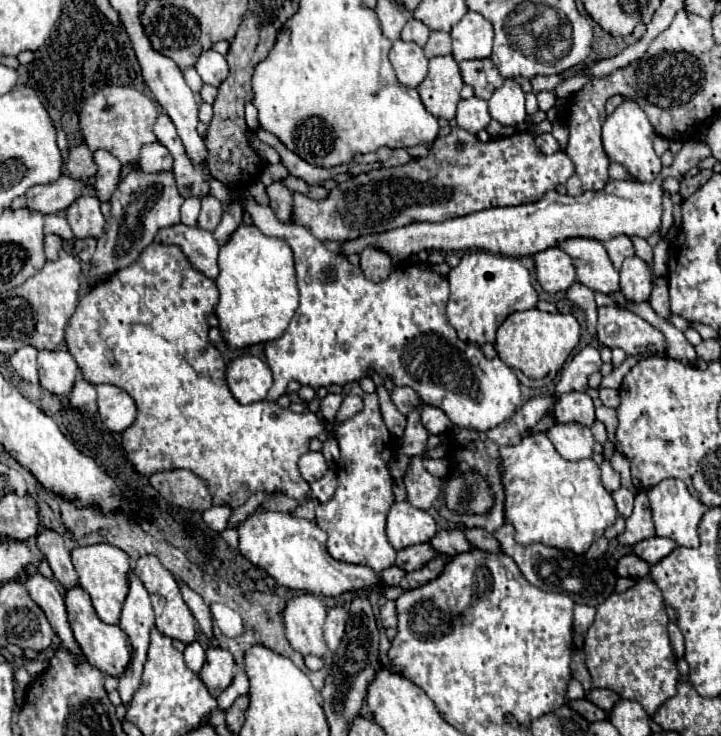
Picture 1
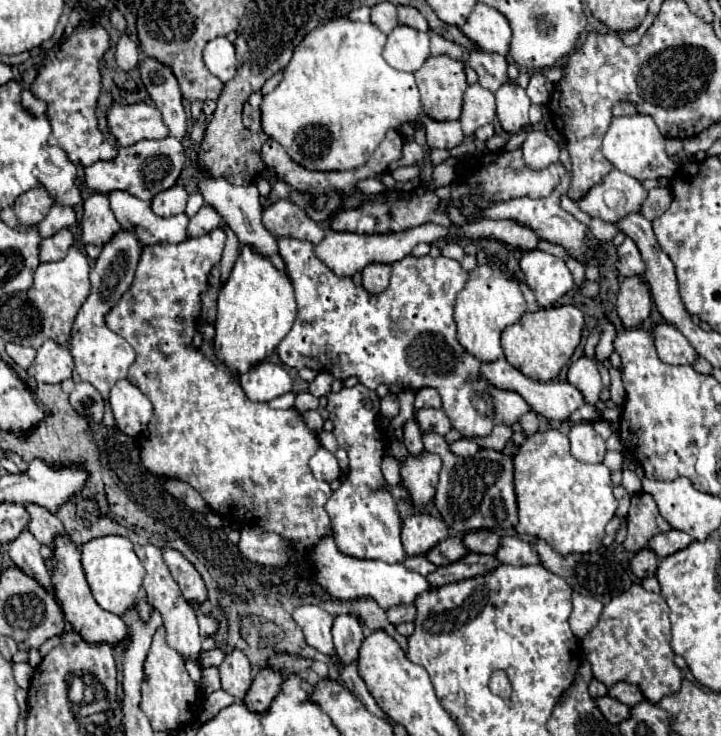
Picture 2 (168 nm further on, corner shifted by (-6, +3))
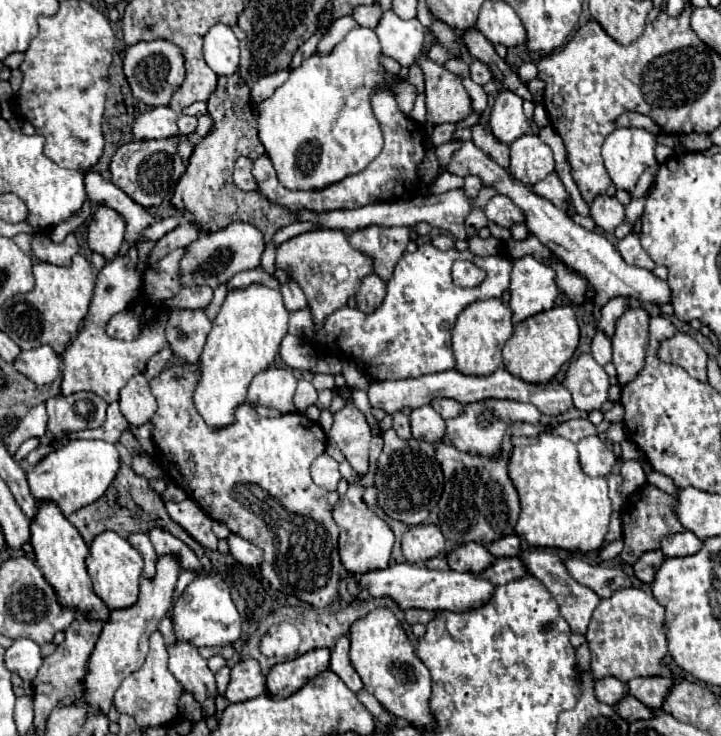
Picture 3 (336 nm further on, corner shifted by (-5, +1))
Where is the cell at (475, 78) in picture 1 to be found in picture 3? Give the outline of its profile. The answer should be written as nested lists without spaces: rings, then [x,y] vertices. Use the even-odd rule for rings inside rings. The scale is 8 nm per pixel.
[[[473,60],[473,64],[471,64],[471,80],[473,80],[475,84],[483,86],[483,84],[487,84],[491,78],[493,78],[493,74],[491,74],[489,66],[487,66],[485,62]]]

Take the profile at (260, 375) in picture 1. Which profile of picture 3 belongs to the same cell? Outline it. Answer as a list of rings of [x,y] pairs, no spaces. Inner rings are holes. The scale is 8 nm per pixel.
[[[269,366],[267,370],[259,372],[249,384],[247,400],[251,404],[277,408],[287,414],[287,412],[295,412],[293,406],[295,388],[297,388],[297,380],[287,368]]]

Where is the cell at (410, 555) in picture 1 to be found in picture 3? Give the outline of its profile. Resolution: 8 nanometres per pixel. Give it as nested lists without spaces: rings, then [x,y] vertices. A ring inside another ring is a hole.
[[[465,542],[457,544],[451,552],[445,554],[447,564],[455,572],[481,572],[485,566],[489,566],[495,558],[485,550],[483,544],[477,542]]]

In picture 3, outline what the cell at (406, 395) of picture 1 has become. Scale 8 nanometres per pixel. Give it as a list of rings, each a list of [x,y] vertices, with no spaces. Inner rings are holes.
[[[435,398],[431,402],[431,406],[447,420],[447,418],[455,418],[459,412],[461,412],[461,404],[457,400],[451,400],[451,398]]]

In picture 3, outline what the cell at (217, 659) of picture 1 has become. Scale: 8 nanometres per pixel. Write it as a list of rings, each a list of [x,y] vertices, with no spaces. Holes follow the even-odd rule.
[[[253,658],[239,660],[231,668],[231,680],[225,690],[225,698],[229,702],[245,702],[261,696],[263,692],[265,692],[265,682],[259,662]]]

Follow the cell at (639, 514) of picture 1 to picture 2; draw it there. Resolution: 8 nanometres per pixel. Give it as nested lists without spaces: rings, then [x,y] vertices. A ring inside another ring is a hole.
[[[638,492],[632,496],[630,512],[626,516],[628,536],[624,540],[624,548],[628,552],[638,552],[648,546],[650,538],[668,532],[672,526],[660,516],[654,498],[646,492]]]

